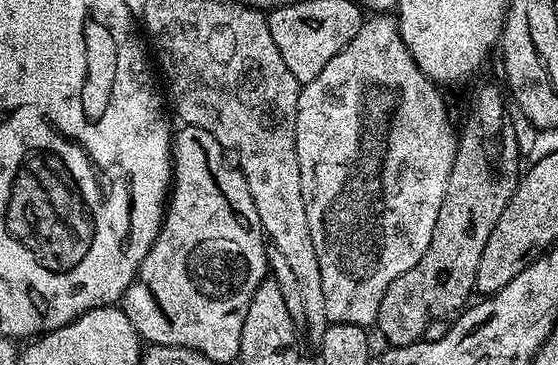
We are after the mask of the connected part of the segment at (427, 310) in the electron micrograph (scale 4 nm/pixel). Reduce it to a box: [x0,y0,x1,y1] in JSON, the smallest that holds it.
[376,83,520,347]

